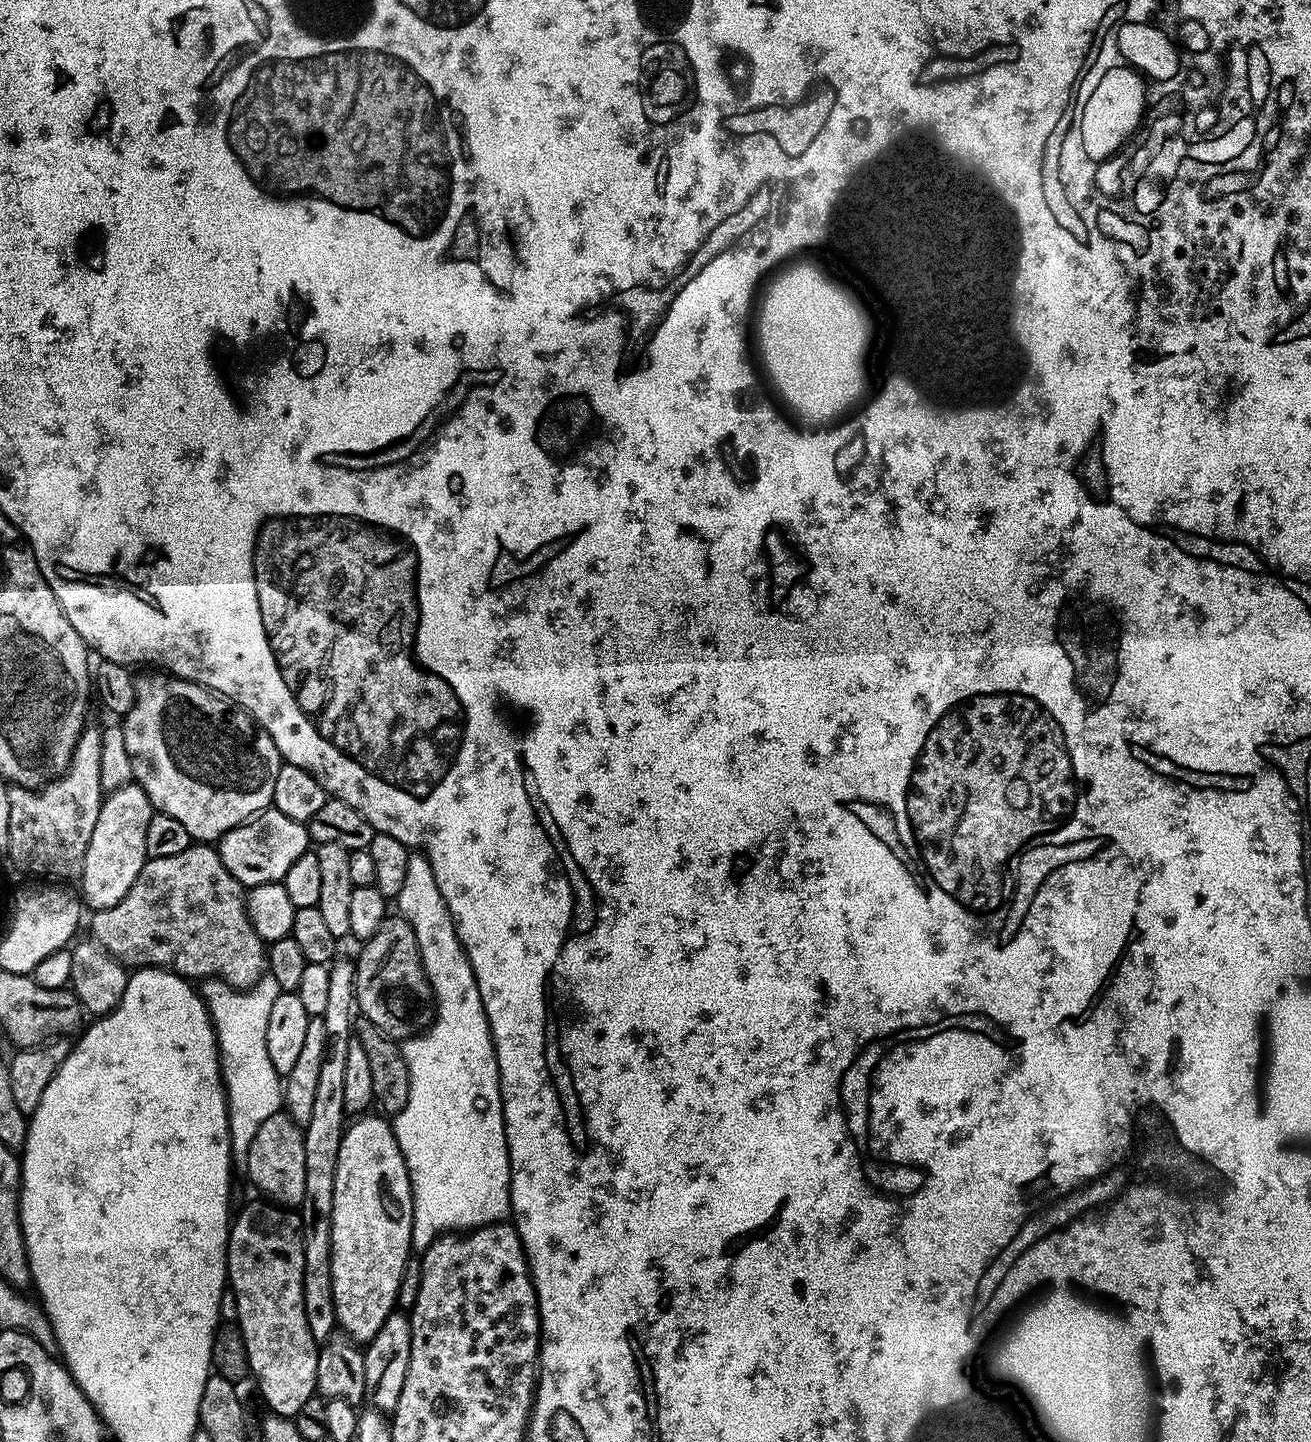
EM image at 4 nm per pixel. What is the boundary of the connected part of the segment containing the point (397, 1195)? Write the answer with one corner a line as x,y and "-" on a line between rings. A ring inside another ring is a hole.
357,1115
344,1129
344,1137
338,1146
338,1162
334,1174
334,1210
332,1211
332,1289
334,1290
334,1310
336,1311
337,1325
344,1335
357,1342
367,1342
382,1330
382,1322
397,1307
396,1295
399,1292
399,1283
402,1282
404,1267
408,1265
412,1247
412,1180
408,1176
408,1167
402,1158
402,1150
398,1146
398,1138
394,1134
391,1123
383,1115

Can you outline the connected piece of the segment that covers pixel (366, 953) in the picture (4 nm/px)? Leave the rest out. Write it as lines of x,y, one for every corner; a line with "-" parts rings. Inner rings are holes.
389,914
378,928
374,938
363,941
360,957
355,957
356,965
356,1003
358,1012
363,1019
369,1020
372,1025
391,1036
397,1042
411,1040
427,1030
436,1019
436,1001
432,995
432,987
428,981
426,970
422,966
422,958
418,950
418,938
403,916

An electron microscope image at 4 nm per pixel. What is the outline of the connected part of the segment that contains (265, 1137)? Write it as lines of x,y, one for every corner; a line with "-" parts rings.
276,1112
258,1130
258,1135
250,1146
246,1175
252,1179
261,1197
271,1203
289,1210
296,1210
303,1205
306,1194
306,1146
301,1125
293,1122
287,1112

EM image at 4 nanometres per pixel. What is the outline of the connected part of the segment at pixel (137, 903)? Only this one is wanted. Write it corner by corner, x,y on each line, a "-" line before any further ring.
193,842
182,854
147,860
122,902
91,913
91,935
132,970
167,968
185,978
215,978
231,988
253,988
268,971
268,949
250,922
245,895
244,885
226,870
219,851
211,843

